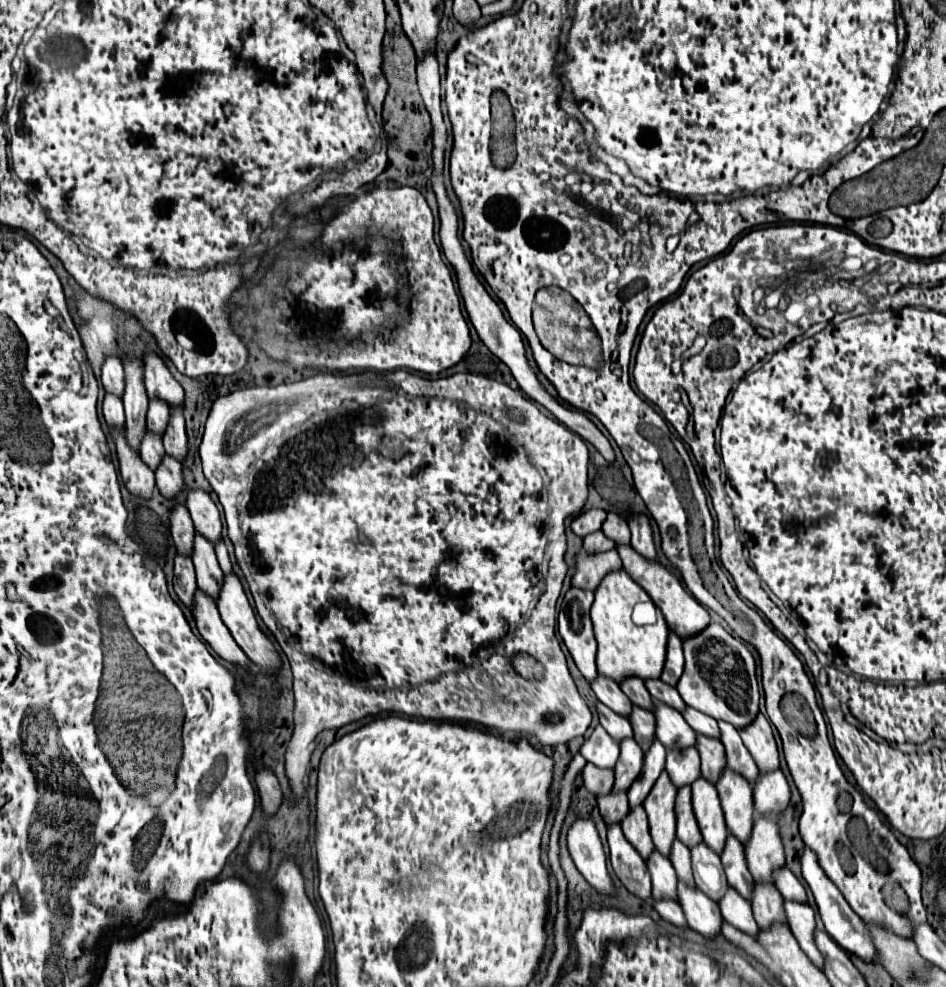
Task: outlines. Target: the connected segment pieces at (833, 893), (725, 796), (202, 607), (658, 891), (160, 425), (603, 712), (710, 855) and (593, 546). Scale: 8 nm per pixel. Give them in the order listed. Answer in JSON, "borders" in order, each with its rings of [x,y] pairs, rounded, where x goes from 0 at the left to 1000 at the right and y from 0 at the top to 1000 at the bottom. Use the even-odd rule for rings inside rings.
{"borders":[[[[850,858],[846,874],[848,874],[848,889],[854,895],[854,899],[858,901],[858,905],[860,905],[860,911],[863,911],[863,917],[865,917],[865,925],[869,929],[869,935],[871,935],[873,943],[879,947],[879,951],[886,953],[888,959],[892,959],[896,966],[903,966],[903,968],[911,970],[913,974],[924,974],[926,972],[926,961],[922,957],[920,947],[913,941],[911,931],[901,923],[901,919],[896,917],[892,907],[886,903],[886,899],[877,893],[877,889],[871,887],[869,878],[865,876],[865,868],[860,866],[860,862],[854,862],[854,858]]],[[[770,777],[763,779],[763,785],[757,791],[757,799],[763,812],[767,836],[784,854],[793,848],[797,834],[797,818],[795,818],[795,795],[784,789],[778,781]]],[[[207,597],[205,603],[205,613],[203,613],[203,623],[207,627],[207,635],[218,651],[224,653],[224,658],[239,670],[262,676],[262,666],[258,660],[249,653],[245,647],[243,639],[237,635],[228,611],[222,603],[218,603],[214,597]]],[[[691,860],[687,864],[687,868],[683,870],[683,878],[689,887],[689,909],[698,911],[698,909],[710,909],[715,911],[715,882],[708,874],[708,870],[704,866],[700,866],[696,860]]],[[[159,404],[156,420],[154,420],[156,435],[165,437],[165,439],[173,439],[175,429],[178,429],[178,412],[175,412],[175,408],[171,408],[171,404]]],[[[630,712],[630,720],[632,720],[632,726],[634,726],[634,735],[647,745],[647,749],[651,751],[658,751],[660,747],[666,747],[668,745],[668,735],[662,726],[649,722],[645,716],[641,716],[638,712]]],[[[744,852],[732,858],[732,882],[736,897],[746,907],[751,907],[751,911],[759,913],[765,907],[770,895],[761,874],[761,866],[757,862],[751,862]]],[[[628,538],[624,542],[617,544],[617,556],[624,560],[632,560],[632,558],[643,558],[649,556],[651,550],[647,546],[641,546],[641,542],[636,538]]]]}

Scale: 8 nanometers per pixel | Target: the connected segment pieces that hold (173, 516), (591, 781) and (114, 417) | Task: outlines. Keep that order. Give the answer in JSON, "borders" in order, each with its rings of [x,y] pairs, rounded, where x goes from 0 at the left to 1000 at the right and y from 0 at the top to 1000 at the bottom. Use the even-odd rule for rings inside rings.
{"borders":[[[[186,510],[180,516],[180,538],[182,538],[182,546],[186,550],[186,556],[190,560],[201,562],[203,548],[205,548],[205,530],[203,530],[197,514],[190,510]]],[[[619,773],[617,781],[615,781],[615,787],[617,787],[617,795],[624,803],[632,805],[632,803],[643,803],[649,795],[649,781],[647,779],[634,779],[634,777],[628,777],[626,773]]],[[[112,398],[110,408],[108,408],[108,418],[112,429],[118,431],[131,431],[131,416],[129,416],[129,404],[125,400]]]]}

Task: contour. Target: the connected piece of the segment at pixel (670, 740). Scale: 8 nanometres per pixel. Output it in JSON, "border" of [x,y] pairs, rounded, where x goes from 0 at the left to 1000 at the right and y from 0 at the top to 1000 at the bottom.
{"border":[[[691,712],[691,726],[693,726],[693,747],[702,753],[702,757],[734,755],[736,743],[729,741],[729,735],[721,728],[719,720],[712,720],[702,712]]]}

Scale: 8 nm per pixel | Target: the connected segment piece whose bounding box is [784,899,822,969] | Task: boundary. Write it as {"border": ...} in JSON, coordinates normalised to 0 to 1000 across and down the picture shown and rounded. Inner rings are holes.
{"border":[[[829,911],[829,923],[831,923],[831,931],[835,935],[835,941],[839,943],[839,949],[844,951],[848,964],[852,964],[852,968],[858,972],[858,976],[869,982],[869,968],[865,966],[865,961],[860,957],[863,935],[860,935],[858,919],[854,915]]]}

